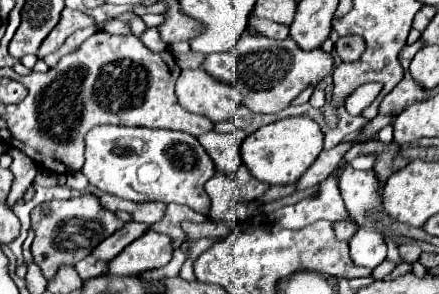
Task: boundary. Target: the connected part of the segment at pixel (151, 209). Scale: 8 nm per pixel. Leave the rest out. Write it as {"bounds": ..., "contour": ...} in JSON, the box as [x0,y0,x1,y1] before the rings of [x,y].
{"bounds":[87,186,165,226],"contour":[[[89,186],[87,188],[87,192],[91,192],[91,194],[99,194],[99,198],[101,198],[101,204],[105,206],[105,204],[111,204],[111,210],[125,210],[125,212],[129,212],[131,216],[133,216],[133,220],[137,220],[137,222],[145,222],[147,226],[153,226],[155,222],[159,222],[163,216],[165,216],[165,204],[161,204],[161,202],[155,202],[155,204],[133,204],[133,202],[125,202],[125,200],[121,200],[121,198],[113,198],[111,194],[101,194],[97,188],[93,188],[93,186]]]}

